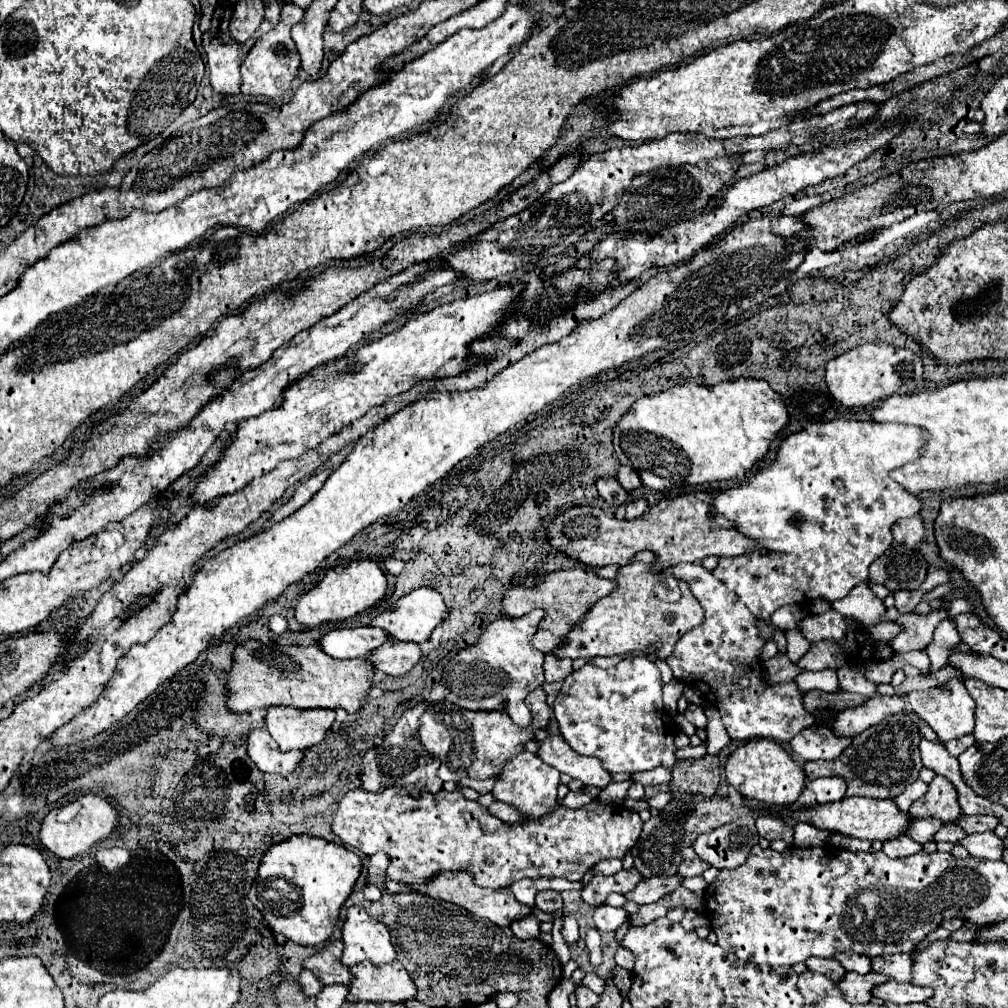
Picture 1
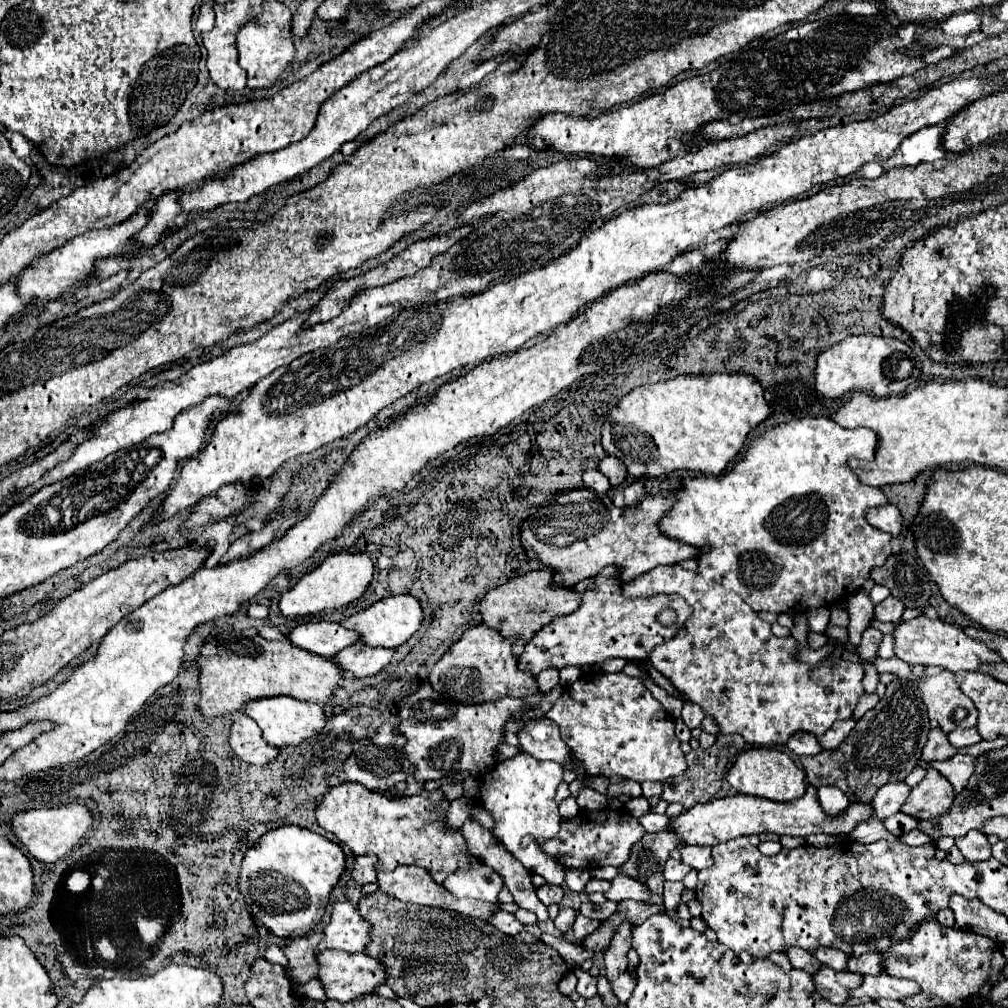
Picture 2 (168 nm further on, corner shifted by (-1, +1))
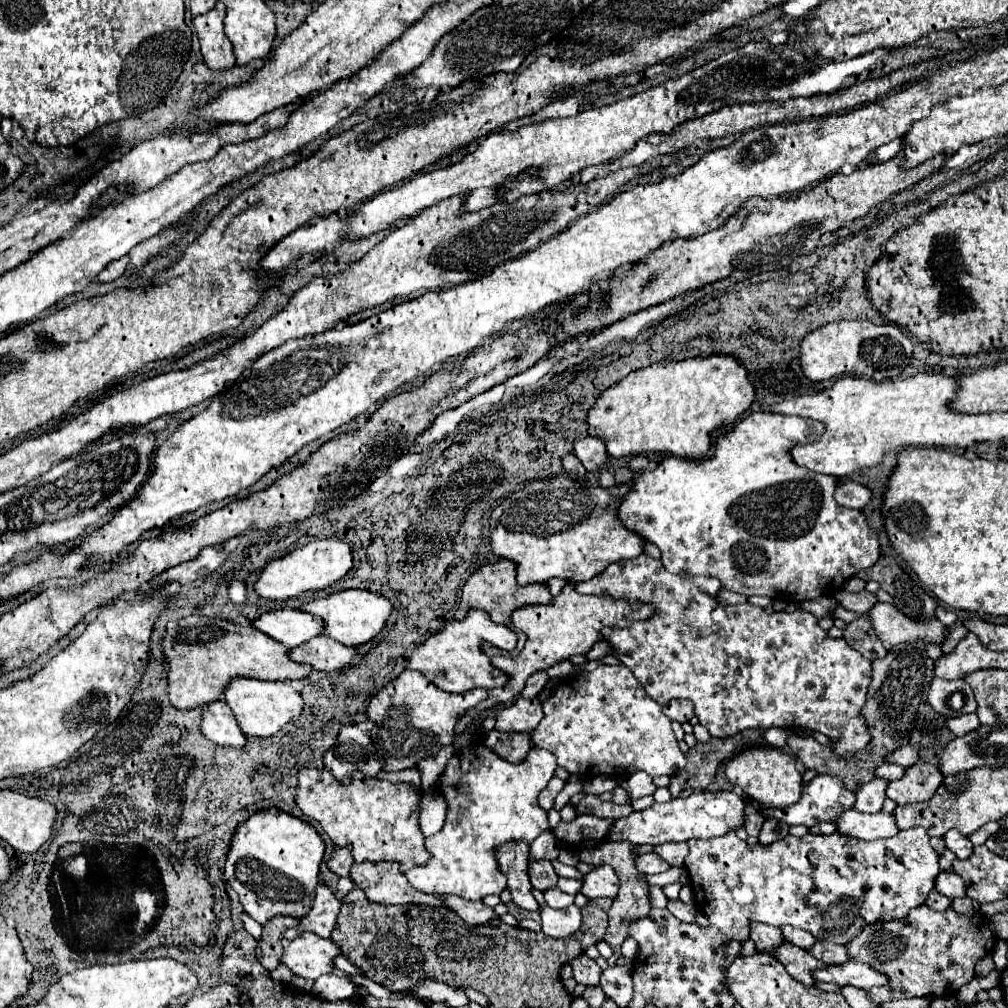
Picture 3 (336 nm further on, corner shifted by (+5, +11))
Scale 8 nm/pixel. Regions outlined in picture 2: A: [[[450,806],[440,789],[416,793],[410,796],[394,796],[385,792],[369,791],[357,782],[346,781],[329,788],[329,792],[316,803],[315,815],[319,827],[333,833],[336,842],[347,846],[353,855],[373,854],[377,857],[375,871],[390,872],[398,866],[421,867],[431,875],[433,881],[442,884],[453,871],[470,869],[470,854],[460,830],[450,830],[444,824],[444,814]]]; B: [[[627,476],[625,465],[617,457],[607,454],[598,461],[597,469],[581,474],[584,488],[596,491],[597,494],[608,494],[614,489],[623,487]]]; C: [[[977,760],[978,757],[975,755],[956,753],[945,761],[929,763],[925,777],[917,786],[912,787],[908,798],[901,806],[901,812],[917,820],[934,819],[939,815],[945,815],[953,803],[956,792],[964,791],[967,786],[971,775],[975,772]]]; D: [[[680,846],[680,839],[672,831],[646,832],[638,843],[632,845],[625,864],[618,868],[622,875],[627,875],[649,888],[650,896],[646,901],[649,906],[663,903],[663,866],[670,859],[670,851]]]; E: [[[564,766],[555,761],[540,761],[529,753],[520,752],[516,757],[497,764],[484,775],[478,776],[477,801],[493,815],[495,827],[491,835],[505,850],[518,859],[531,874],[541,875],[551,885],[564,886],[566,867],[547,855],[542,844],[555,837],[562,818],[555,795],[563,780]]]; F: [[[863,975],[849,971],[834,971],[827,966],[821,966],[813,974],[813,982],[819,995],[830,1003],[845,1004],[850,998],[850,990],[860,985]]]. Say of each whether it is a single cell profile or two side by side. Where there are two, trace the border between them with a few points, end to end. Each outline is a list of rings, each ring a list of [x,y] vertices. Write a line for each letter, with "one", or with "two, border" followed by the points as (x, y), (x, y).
A: one
B: two, border (596, 469), (604, 476), (612, 489)
C: two, border (928, 766), (939, 772), (955, 792)
D: one
E: one
F: one

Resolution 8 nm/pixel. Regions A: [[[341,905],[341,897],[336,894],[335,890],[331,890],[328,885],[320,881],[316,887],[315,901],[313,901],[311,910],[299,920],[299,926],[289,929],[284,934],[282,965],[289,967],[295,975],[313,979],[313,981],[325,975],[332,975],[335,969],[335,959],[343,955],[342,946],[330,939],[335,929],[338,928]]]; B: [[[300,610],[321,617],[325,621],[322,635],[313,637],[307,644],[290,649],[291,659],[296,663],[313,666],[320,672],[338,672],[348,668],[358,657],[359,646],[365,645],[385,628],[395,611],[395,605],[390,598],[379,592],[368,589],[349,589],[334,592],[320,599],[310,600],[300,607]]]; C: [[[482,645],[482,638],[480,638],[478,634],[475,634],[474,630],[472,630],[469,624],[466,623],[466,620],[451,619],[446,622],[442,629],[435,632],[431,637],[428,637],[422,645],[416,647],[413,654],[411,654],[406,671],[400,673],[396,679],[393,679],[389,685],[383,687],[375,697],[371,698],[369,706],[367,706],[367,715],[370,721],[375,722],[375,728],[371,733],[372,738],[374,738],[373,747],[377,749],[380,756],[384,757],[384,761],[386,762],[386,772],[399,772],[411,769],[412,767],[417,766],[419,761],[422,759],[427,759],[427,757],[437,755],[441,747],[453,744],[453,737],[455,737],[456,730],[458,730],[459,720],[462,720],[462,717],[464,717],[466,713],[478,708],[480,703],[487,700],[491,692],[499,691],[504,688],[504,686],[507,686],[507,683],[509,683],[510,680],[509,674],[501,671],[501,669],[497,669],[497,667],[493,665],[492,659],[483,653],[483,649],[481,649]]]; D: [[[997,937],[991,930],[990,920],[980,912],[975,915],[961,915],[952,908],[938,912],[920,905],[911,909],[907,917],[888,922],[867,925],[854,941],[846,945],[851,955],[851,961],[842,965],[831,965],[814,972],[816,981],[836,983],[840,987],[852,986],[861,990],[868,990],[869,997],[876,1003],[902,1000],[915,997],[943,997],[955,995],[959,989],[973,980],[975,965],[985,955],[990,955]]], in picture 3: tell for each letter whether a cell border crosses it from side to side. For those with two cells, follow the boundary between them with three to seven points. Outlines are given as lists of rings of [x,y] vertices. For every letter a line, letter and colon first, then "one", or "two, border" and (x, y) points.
A: two, border (284, 938), (295, 938), (305, 931), (329, 938)
B: two, border (323, 634), (332, 636), (343, 644), (349, 644), (357, 648)
C: two, border (406, 669), (418, 670), (433, 684), (447, 692), (465, 692), (475, 687), (491, 691)
D: two, border (851, 960), (865, 962), (888, 978), (886, 984), (877, 985), (868, 990)

